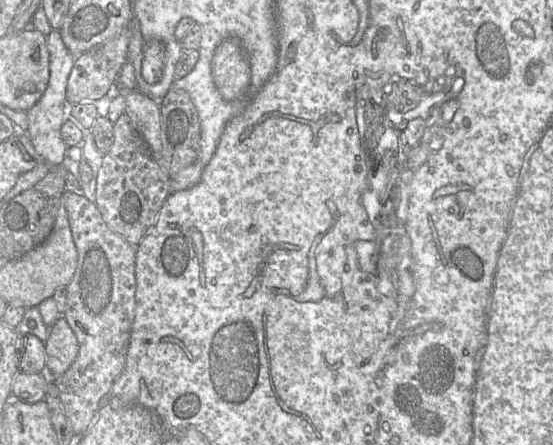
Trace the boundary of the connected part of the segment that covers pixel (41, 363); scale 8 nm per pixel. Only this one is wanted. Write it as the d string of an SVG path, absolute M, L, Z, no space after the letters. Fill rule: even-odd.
M33 334L19 335L16 366L23 373L46 373L45 342Z

